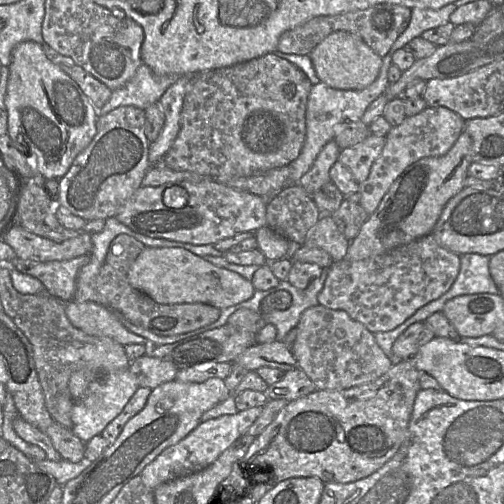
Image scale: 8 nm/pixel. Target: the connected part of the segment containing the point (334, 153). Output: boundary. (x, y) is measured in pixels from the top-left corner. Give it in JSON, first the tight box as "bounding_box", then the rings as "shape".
{"bounding_box":[298,139,340,195],"shape":[[[334,139],[330,140],[319,152],[311,168],[300,178],[298,184],[312,195],[324,184],[331,182],[329,171],[338,161],[340,148]]]}

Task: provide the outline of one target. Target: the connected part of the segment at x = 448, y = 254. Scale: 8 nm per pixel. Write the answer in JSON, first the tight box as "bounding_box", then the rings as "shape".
{"bounding_box":[318,234,460,332],"shape":[[[428,234],[385,254],[358,261],[333,261],[318,294],[320,305],[345,311],[352,319],[362,323],[370,332],[387,332],[406,321],[419,308],[446,293],[460,270],[460,255],[444,248],[434,234]]]}

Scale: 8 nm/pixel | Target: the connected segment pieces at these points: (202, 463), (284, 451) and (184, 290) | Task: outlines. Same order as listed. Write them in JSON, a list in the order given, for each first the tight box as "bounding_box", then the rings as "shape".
[{"bounding_box":[140,406,263,491],"shape":[[[257,406],[238,411],[233,415],[222,415],[200,422],[185,438],[175,445],[164,449],[152,462],[144,467],[140,473],[143,484],[153,491],[161,484],[174,479],[199,472],[211,465],[223,451],[230,447],[237,439],[247,433],[248,428],[255,422],[263,407]]]},{"bounding_box":[217,360,421,493],"shape":[[[392,360],[392,367],[385,374],[368,383],[343,390],[316,389],[308,395],[289,401],[287,405],[277,414],[275,419],[262,431],[261,434],[254,439],[247,453],[233,464],[230,475],[219,484],[217,491],[223,491],[223,487],[231,486],[234,492],[242,493],[254,483],[257,484],[257,488],[261,486],[262,483],[271,484],[271,487],[274,487],[279,482],[293,477],[317,477],[324,483],[351,483],[372,475],[385,463],[387,463],[409,438],[409,422],[412,415],[414,402],[417,393],[421,390],[419,377],[420,371],[413,364],[413,361]]]},{"bounding_box":[128,247,255,310],"shape":[[[145,247],[128,270],[128,281],[159,304],[204,303],[220,310],[250,299],[255,292],[251,281],[184,248]]]}]

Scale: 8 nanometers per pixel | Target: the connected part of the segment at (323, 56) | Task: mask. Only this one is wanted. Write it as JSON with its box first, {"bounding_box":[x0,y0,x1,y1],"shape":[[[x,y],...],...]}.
{"bounding_box":[309,31,382,90],"shape":[[[346,31],[328,35],[309,54],[321,82],[341,90],[362,90],[372,84],[381,69],[382,58],[361,37]]]}

